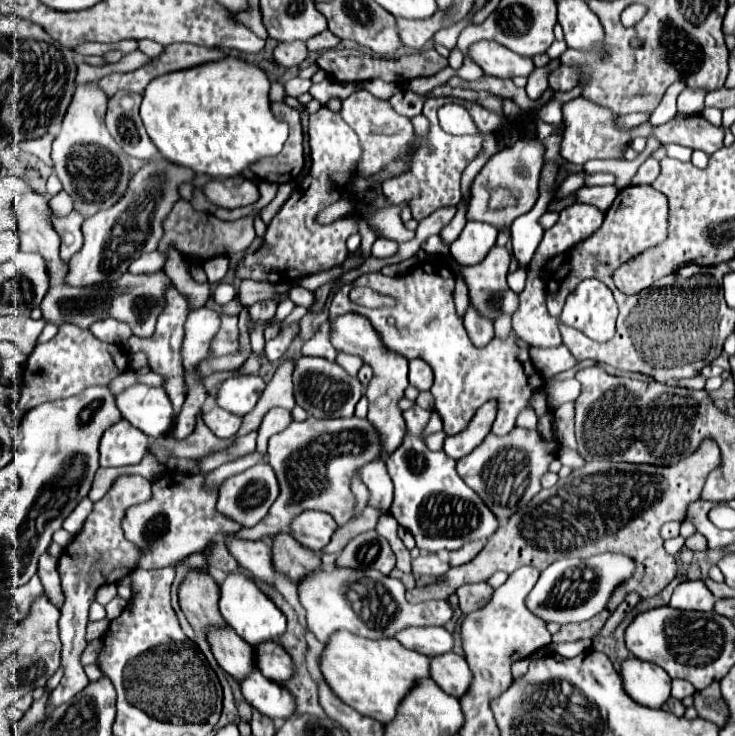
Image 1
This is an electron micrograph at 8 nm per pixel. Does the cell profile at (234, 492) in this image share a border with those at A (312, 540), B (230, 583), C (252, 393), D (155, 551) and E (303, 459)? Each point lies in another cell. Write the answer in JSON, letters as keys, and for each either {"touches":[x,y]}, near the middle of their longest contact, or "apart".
{"A":"apart","B":"apart","C":"apart","D":{"touches":[223,514]},"E":{"touches":[275,498]}}

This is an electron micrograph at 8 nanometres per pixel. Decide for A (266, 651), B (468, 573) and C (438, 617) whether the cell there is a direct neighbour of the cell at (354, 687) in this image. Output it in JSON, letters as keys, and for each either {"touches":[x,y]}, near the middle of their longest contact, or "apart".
{"A":"apart","B":"apart","C":{"touches":[358,635]}}

